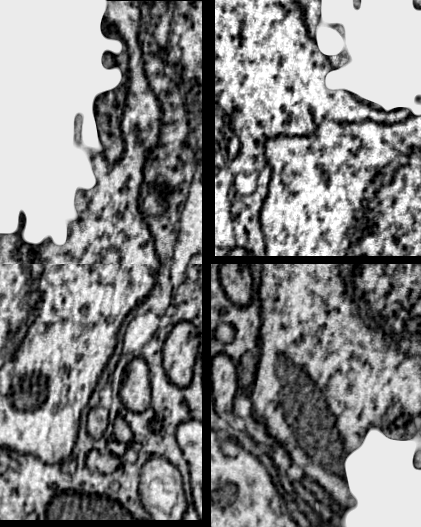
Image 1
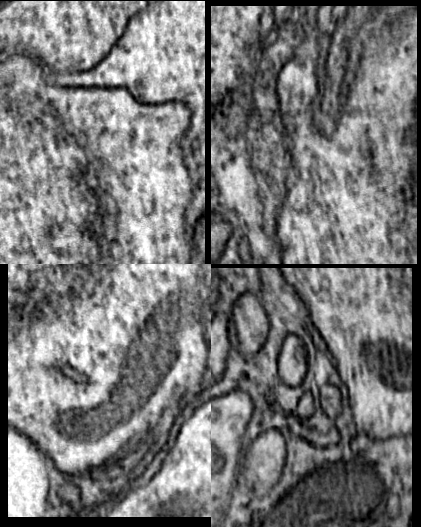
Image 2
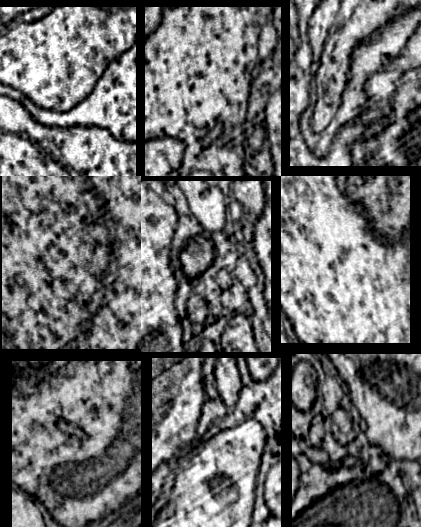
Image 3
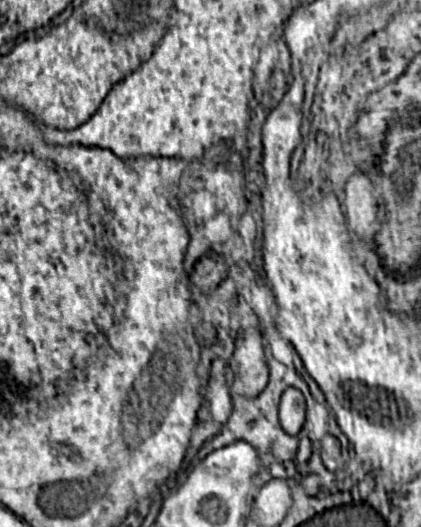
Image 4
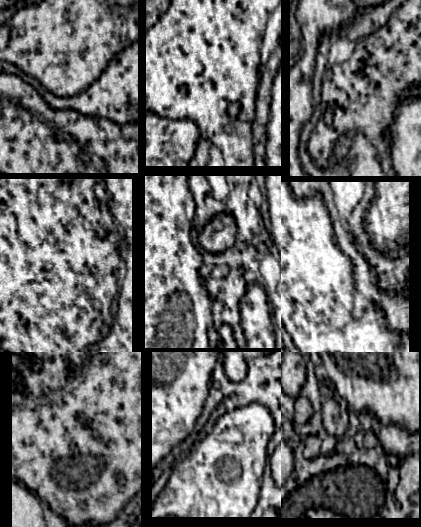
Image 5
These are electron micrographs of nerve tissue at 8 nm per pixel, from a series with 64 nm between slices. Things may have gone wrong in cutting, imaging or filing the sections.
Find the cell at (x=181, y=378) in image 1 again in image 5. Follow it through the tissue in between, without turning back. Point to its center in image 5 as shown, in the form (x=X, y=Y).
(x=255, y=322)

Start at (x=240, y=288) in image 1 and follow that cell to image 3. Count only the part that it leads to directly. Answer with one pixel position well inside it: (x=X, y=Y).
(x=194, y=264)

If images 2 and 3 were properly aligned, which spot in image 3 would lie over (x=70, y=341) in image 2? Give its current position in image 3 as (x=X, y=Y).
(x=63, y=396)

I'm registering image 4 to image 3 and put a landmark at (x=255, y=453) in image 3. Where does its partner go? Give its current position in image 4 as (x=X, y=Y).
(x=243, y=474)

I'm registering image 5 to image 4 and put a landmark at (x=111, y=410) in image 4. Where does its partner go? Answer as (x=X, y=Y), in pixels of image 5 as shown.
(x=123, y=382)

